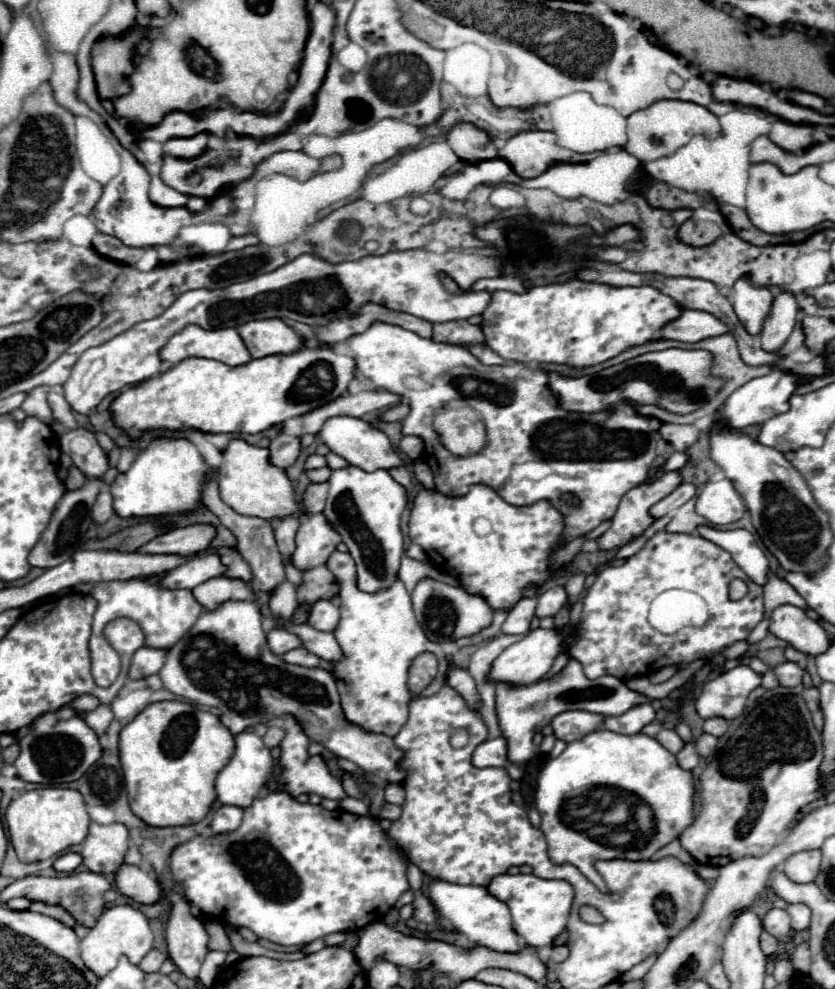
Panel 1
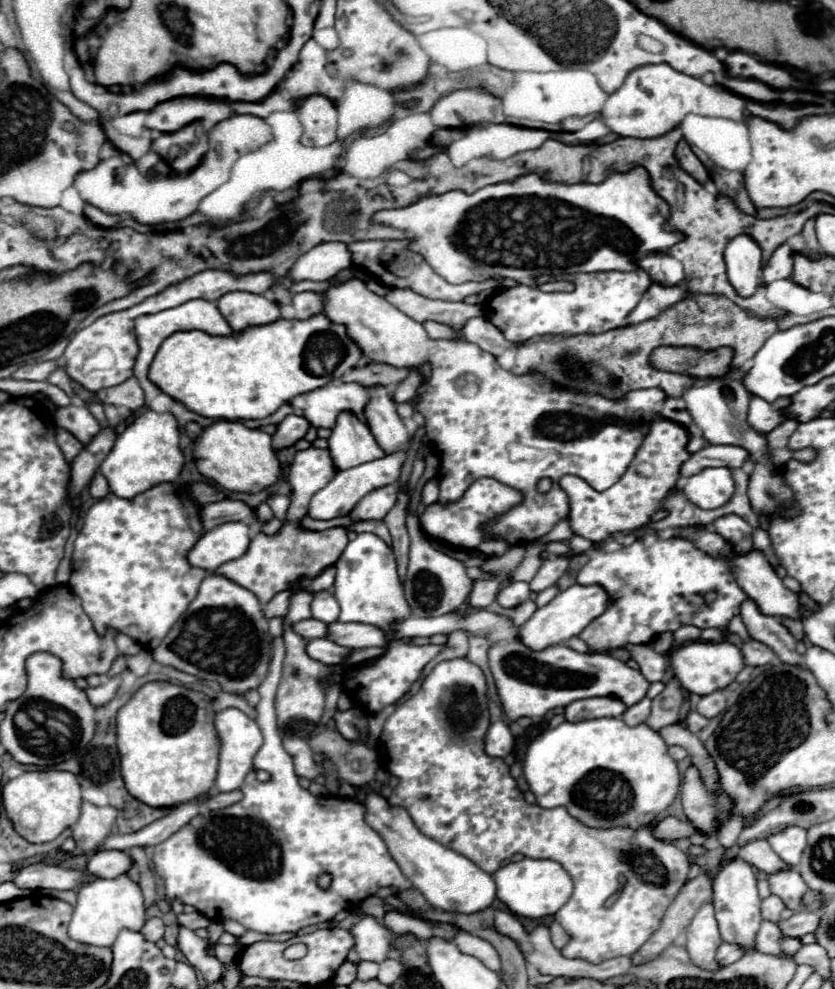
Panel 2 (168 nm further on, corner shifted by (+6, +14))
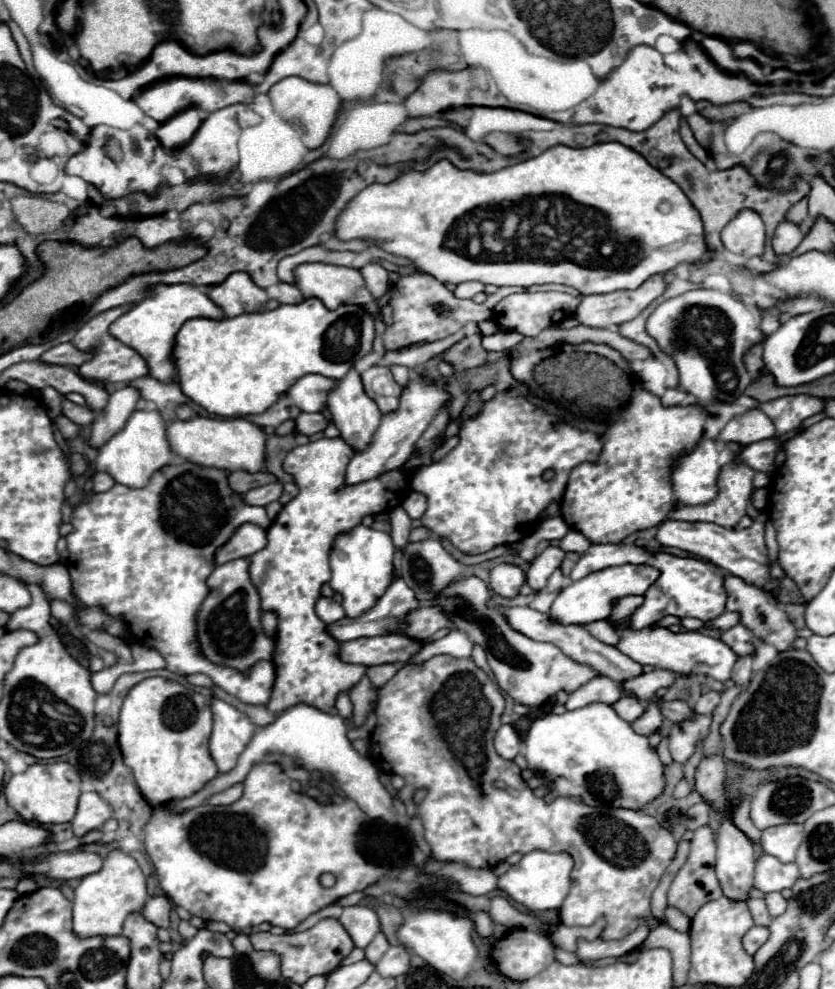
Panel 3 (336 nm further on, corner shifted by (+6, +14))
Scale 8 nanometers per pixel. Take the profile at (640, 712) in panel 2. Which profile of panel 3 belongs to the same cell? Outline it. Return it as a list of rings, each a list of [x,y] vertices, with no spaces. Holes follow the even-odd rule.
[[[649,703],[645,707],[645,713],[639,719],[635,719],[631,723],[631,727],[641,735],[651,735],[653,731],[657,731],[661,727],[661,721],[663,721],[663,715],[661,715],[659,707],[655,703]]]

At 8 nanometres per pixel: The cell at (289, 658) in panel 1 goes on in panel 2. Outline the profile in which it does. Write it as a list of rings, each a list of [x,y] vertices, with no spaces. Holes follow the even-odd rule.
[[[311,639],[307,643],[309,657],[327,663],[327,665],[339,665],[345,661],[345,657],[351,653],[351,649],[343,649],[341,645],[333,643],[331,639]]]

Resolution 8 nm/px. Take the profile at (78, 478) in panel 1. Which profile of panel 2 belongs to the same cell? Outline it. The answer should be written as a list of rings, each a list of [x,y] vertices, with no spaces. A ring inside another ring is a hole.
[[[57,429],[57,443],[59,443],[59,447],[61,447],[61,451],[63,451],[63,455],[65,455],[65,459],[71,463],[79,453],[81,453],[81,449],[83,449],[83,443],[77,439],[77,437],[73,437],[71,433],[67,433],[65,429]]]

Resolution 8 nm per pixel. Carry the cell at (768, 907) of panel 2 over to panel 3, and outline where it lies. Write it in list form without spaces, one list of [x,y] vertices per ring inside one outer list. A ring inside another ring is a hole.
[[[767,893],[765,903],[767,903],[767,909],[769,909],[771,917],[779,917],[787,909],[787,901],[783,899],[781,893]]]

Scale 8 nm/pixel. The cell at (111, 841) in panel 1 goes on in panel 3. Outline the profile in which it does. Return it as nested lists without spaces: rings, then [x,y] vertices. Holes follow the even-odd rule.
[[[83,793],[79,797],[77,815],[71,821],[73,833],[75,837],[83,837],[91,831],[101,829],[107,819],[111,819],[111,809],[107,801],[103,801],[97,793]]]

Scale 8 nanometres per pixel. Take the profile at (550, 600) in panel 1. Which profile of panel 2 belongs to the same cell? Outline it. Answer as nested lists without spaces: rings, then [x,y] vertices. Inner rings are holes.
[[[551,555],[549,559],[545,559],[537,571],[537,575],[531,579],[529,587],[539,593],[551,585],[557,583],[557,579],[567,571],[569,559],[567,557],[559,557],[559,555]]]

